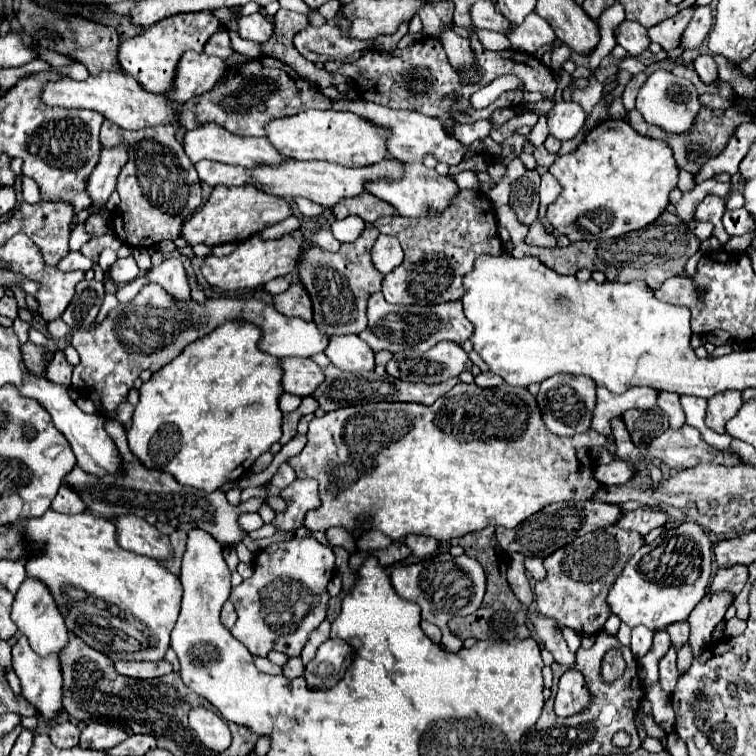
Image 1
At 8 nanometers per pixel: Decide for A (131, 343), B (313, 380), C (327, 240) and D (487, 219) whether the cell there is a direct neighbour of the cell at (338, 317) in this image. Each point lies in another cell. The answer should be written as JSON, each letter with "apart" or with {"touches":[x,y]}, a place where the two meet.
{"A":{"touches":[319,328]},"B":"apart","C":{"touches":[327,249]},"D":{"touches":[381,282]}}

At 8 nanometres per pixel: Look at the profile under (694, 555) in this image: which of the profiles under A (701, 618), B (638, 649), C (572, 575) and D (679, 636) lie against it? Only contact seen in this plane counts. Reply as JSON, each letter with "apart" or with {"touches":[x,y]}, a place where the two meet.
{"A":{"touches":[697,604]},"B":{"touches":[645,626]},"C":{"touches":[619,575]},"D":{"touches":[675,622]}}

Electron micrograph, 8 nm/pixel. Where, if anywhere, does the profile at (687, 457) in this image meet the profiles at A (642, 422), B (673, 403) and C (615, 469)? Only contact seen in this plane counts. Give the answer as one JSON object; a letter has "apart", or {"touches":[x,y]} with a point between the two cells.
{"A":{"touches":[654,438]},"B":{"touches":[676,429]},"C":"apart"}

